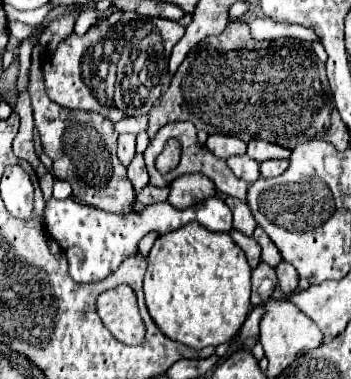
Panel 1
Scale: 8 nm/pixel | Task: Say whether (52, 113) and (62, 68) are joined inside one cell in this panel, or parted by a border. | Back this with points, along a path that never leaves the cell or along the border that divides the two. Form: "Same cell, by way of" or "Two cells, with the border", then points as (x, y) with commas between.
Two cells, with the border (47, 54), (43, 62), (44, 87), (47, 96), (53, 102), (59, 104), (59, 106), (64, 106), (68, 109), (98, 112), (114, 123)

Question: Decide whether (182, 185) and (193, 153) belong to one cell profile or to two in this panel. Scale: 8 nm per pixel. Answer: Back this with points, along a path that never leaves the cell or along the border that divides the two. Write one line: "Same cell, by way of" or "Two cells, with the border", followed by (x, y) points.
Two cells, with the border (168, 187), (177, 176), (201, 173), (208, 176), (215, 183), (219, 194)

